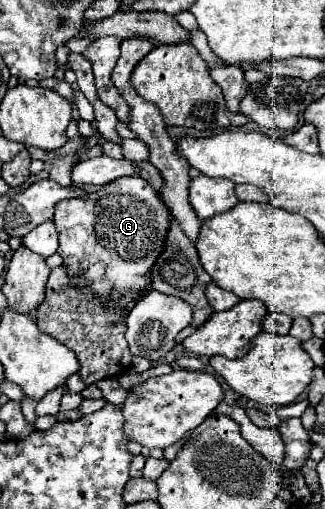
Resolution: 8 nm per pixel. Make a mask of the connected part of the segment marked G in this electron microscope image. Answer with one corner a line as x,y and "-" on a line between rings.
126,176
110,182
98,194
88,194
84,198
70,198
56,204
54,226
58,232
58,254
62,256
62,268
66,268
70,278
78,278
80,288
90,288
100,298
112,296
110,292
120,292
122,308
130,310
146,292
150,292
150,270
158,256
162,254
166,234
170,228
170,210
162,202
160,194
140,176

